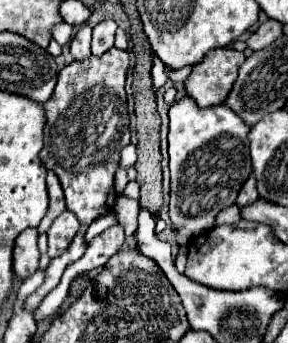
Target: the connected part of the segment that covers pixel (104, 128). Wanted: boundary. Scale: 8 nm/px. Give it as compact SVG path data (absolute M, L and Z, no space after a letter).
M116 47L108 49L100 57L92 55L90 59L74 61L60 71L54 95L44 103L46 125L40 159L46 169L58 175L66 195L66 207L78 217L80 227L68 251L62 257L54 257L46 267L44 285L26 301L28 311L34 311L46 291L52 291L60 283L64 267L84 255L84 233L88 225L114 209L114 171L120 165L120 151L130 143L130 119L124 91L128 65L128 51L120 51Z

